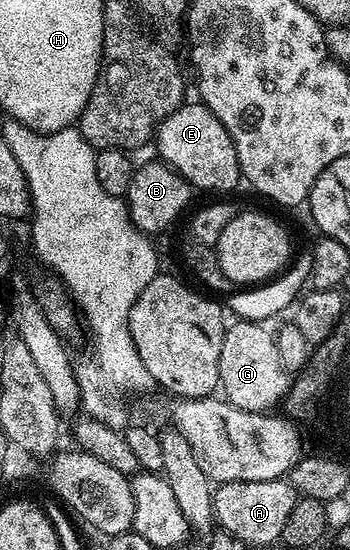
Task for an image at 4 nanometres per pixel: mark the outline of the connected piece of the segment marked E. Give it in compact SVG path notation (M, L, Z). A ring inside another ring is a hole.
M184 102L169 117L165 117L160 123L158 131L153 136L154 146L159 146L158 158L173 168L183 179L186 179L192 188L203 191L231 191L238 183L241 183L241 172L237 161L237 149L218 117L207 108L203 102Z

